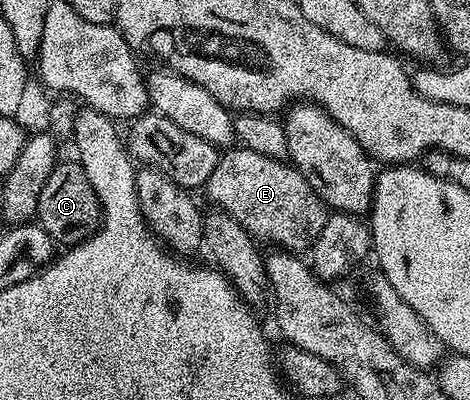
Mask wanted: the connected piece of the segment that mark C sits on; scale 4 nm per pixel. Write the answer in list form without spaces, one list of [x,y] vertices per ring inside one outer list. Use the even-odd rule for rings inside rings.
[[[77,160],[56,163],[44,188],[41,188],[41,195],[38,196],[35,220],[53,242],[63,246],[83,242],[97,231],[102,221],[100,200],[85,175],[83,166]]]

